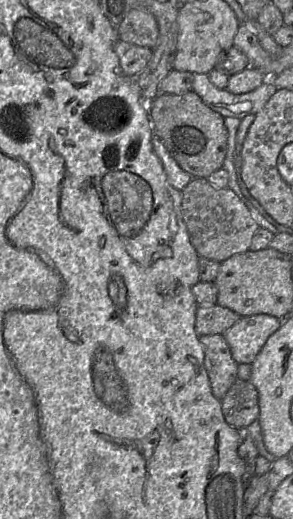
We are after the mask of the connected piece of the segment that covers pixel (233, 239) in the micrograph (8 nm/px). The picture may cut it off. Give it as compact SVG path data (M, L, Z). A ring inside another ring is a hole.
M192 178L181 191L181 197L182 218L199 257L222 263L233 255L250 250L259 225L231 189L215 188L205 178Z

